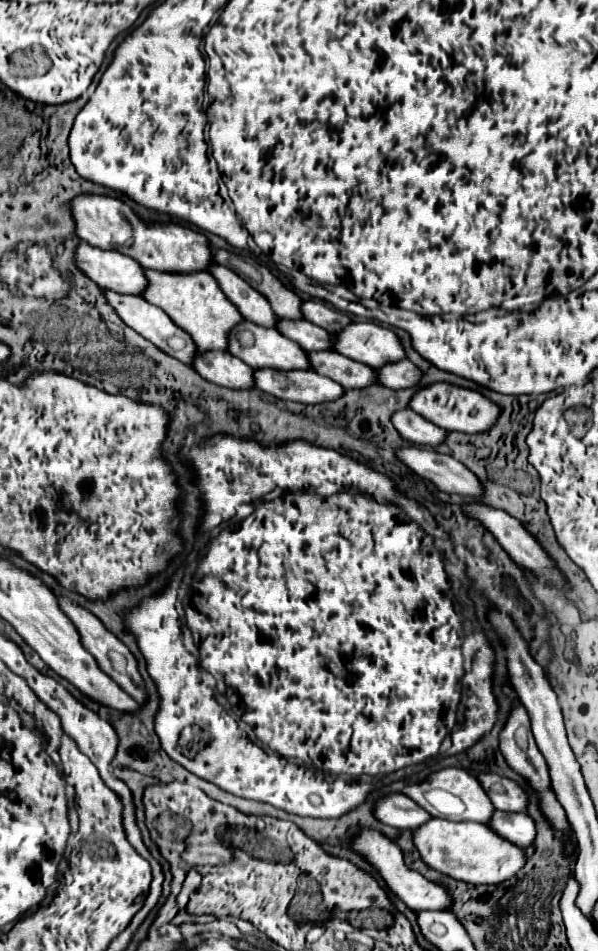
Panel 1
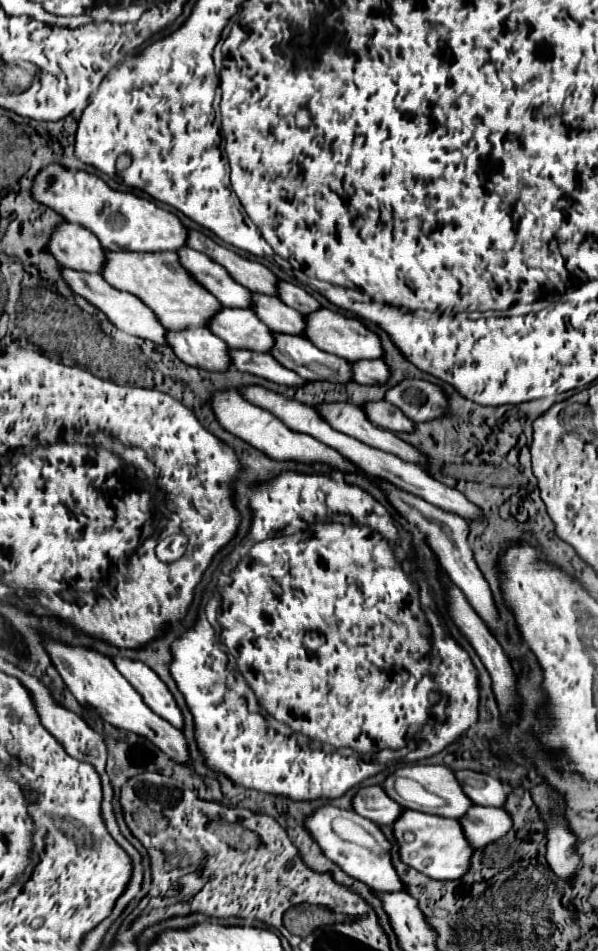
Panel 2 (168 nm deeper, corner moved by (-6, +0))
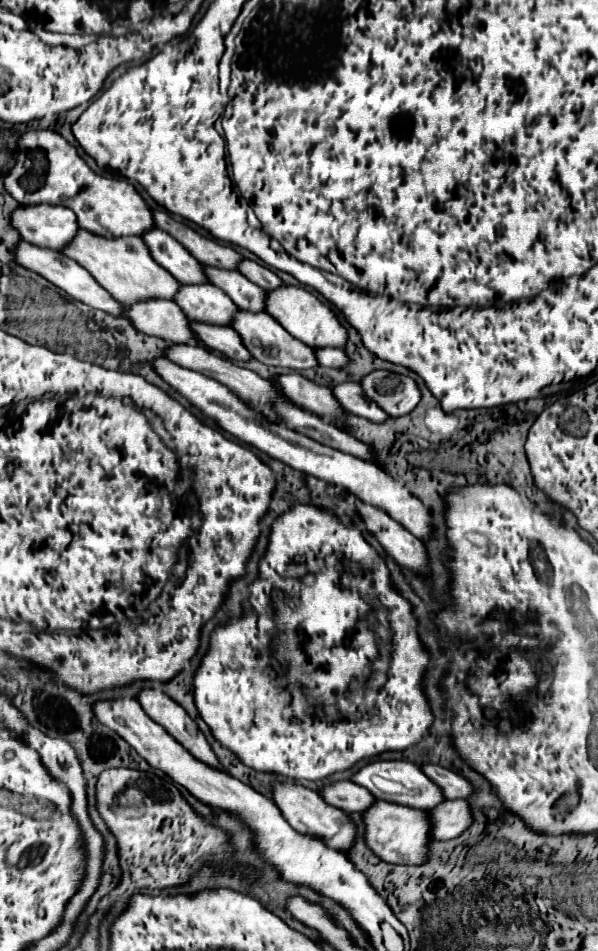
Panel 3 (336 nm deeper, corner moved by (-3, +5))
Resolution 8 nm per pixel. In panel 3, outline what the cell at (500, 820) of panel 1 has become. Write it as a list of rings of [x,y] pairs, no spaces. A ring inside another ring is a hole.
[[[446,800],[440,808],[432,810],[432,818],[436,818],[436,828],[432,830],[436,840],[458,838],[474,822],[472,806],[466,800]]]

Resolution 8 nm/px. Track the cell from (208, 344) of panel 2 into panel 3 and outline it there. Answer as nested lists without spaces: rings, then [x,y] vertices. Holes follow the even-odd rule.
[[[150,300],[148,304],[128,306],[126,318],[144,334],[172,344],[198,344],[184,310],[170,300]]]

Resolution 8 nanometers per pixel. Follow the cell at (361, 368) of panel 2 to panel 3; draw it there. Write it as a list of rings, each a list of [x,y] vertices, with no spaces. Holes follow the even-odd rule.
[[[318,348],[316,356],[320,356],[320,366],[326,368],[346,368],[350,364],[348,354],[338,348]]]

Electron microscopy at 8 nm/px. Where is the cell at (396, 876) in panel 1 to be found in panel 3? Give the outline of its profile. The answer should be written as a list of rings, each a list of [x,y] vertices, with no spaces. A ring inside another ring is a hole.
[[[276,782],[274,784],[274,804],[280,808],[282,816],[286,818],[286,822],[300,834],[308,834],[308,836],[320,836],[320,840],[324,840],[324,844],[336,852],[342,852],[342,854],[348,854],[350,848],[354,846],[354,838],[356,838],[356,824],[354,820],[340,808],[334,808],[330,806],[328,802],[324,802],[324,798],[310,790],[310,788],[304,788],[300,784],[282,784],[282,782]]]

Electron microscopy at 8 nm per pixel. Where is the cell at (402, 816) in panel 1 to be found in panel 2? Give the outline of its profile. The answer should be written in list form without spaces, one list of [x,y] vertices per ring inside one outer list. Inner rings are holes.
[[[379,785],[361,787],[351,799],[351,805],[355,813],[377,825],[391,825],[403,811],[403,807],[389,799]]]

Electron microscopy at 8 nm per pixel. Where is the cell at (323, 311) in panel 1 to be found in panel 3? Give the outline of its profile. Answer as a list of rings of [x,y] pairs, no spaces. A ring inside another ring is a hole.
[[[244,260],[244,268],[240,268],[240,274],[248,276],[248,280],[252,280],[254,284],[268,288],[268,292],[278,290],[284,284],[272,270],[264,268],[264,266],[260,266],[258,262],[252,262],[252,260]]]

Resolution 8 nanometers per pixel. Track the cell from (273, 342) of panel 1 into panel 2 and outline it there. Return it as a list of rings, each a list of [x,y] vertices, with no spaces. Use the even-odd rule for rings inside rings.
[[[223,307],[210,319],[209,329],[219,339],[223,339],[227,347],[267,353],[275,345],[271,329],[267,329],[267,325],[263,325],[251,309]]]

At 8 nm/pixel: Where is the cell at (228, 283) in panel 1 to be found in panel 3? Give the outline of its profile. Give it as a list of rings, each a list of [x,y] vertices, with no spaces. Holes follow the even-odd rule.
[[[156,228],[156,232],[148,232],[142,240],[152,248],[152,256],[156,256],[158,264],[164,264],[176,280],[182,284],[208,284],[208,276],[204,272],[204,264],[200,264],[178,240],[174,240],[168,232]]]

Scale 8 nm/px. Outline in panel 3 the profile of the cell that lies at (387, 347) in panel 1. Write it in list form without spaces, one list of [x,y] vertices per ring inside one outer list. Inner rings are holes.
[[[288,286],[282,288],[280,292],[268,292],[268,296],[272,296],[272,314],[276,316],[276,320],[280,320],[280,324],[292,332],[292,336],[296,338],[304,338],[304,340],[336,340],[336,342],[304,342],[304,344],[312,344],[314,348],[346,348],[348,342],[348,330],[340,324],[340,320],[336,318],[336,314],[322,304],[312,292],[304,290],[304,288],[296,288],[296,286]]]

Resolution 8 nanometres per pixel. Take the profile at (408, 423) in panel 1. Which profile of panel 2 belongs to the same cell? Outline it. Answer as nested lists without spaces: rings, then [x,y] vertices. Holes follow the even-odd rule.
[[[371,401],[371,403],[363,405],[361,409],[367,413],[367,419],[373,425],[379,425],[381,429],[401,433],[401,431],[413,431],[413,427],[415,427],[415,423],[411,419],[403,417],[403,413],[387,401]]]

